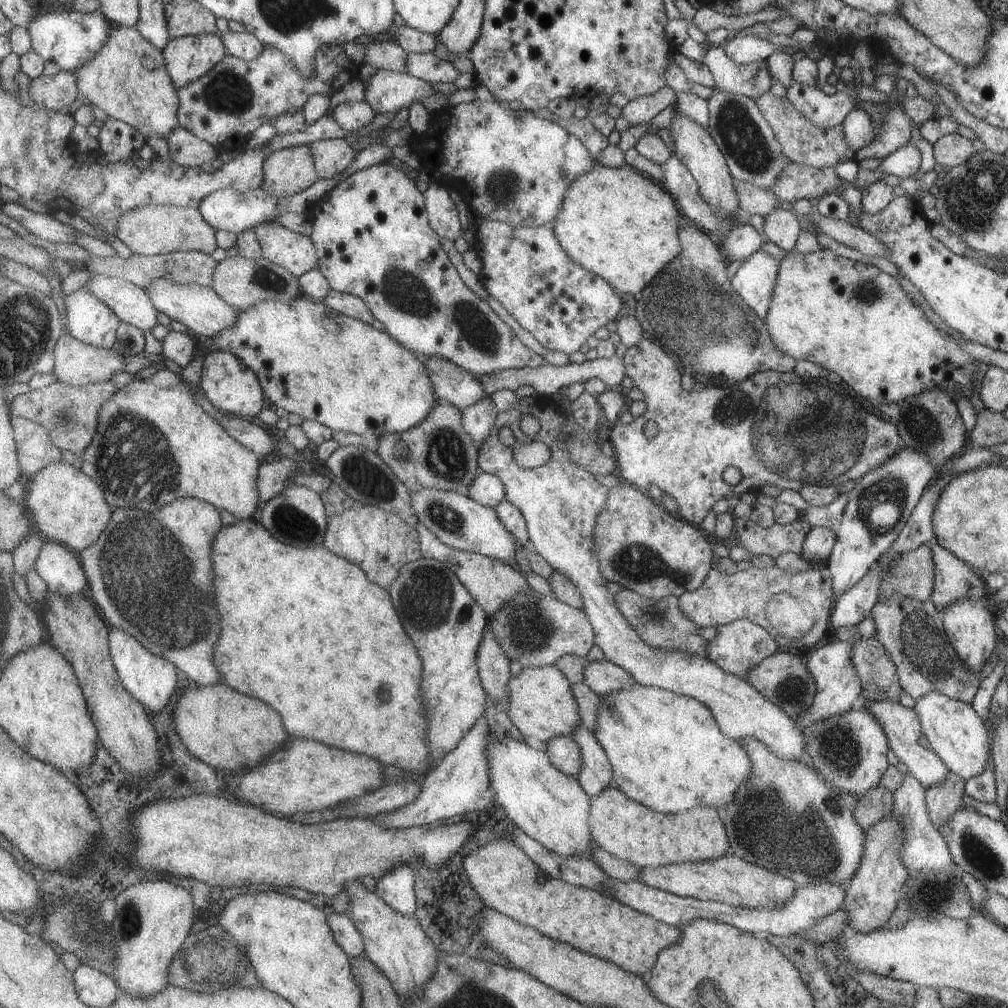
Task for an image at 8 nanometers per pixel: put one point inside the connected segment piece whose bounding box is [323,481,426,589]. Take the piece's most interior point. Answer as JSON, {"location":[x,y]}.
{"location":[381,542]}

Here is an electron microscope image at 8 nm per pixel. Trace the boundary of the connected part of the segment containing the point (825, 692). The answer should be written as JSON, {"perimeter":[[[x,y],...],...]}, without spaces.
{"perimeter":[[[829,637],[807,651],[804,663],[815,683],[815,696],[813,696],[811,706],[795,718],[795,726],[799,730],[807,728],[814,722],[821,722],[821,720],[827,720],[831,716],[839,716],[851,710],[851,702],[861,693],[859,677],[855,676],[855,670],[849,662],[849,652],[851,652],[853,642],[853,640],[839,641],[839,639]]]}

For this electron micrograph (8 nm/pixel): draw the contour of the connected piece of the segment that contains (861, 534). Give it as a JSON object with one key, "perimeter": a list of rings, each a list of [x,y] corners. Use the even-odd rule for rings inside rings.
{"perimeter":[[[901,444],[891,458],[865,472],[852,490],[841,493],[827,506],[808,505],[798,511],[797,520],[811,527],[828,528],[831,534],[835,534],[831,554],[826,558],[826,567],[831,572],[831,592],[835,599],[859,582],[870,566],[895,542],[935,473],[925,452],[911,450]]]}

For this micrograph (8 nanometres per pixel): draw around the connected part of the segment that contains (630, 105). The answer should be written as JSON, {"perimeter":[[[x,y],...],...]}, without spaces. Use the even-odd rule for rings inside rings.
{"perimeter":[[[661,87],[653,94],[639,96],[630,100],[621,107],[621,117],[625,118],[629,124],[638,125],[648,123],[651,118],[661,112],[663,108],[675,104],[675,91],[670,87]]]}

